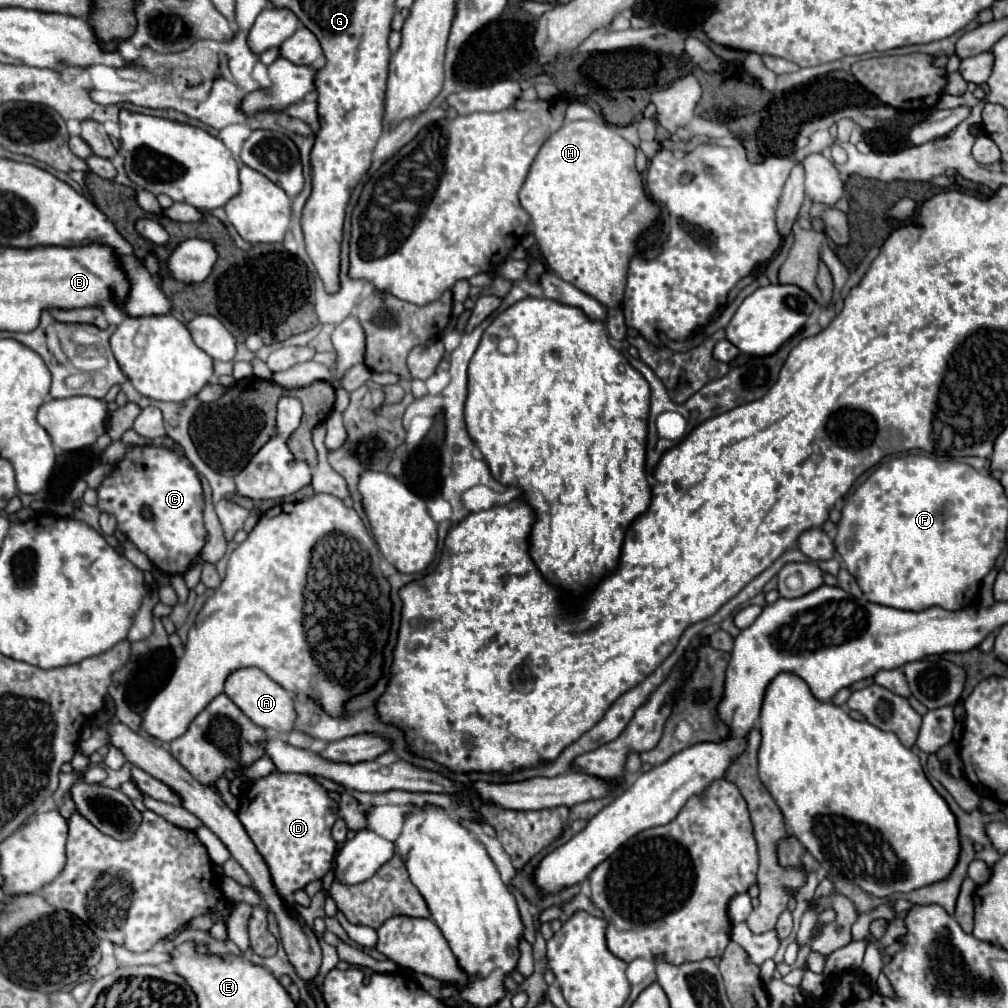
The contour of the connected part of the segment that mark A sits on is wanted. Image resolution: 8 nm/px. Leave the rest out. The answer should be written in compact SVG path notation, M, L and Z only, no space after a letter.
M244 667L236 669L234 673L228 675L224 683L224 693L260 727L264 729L274 729L278 733L288 733L292 731L292 723L296 719L294 713L294 703L286 689L282 689L278 683L274 683L262 669L258 667Z

